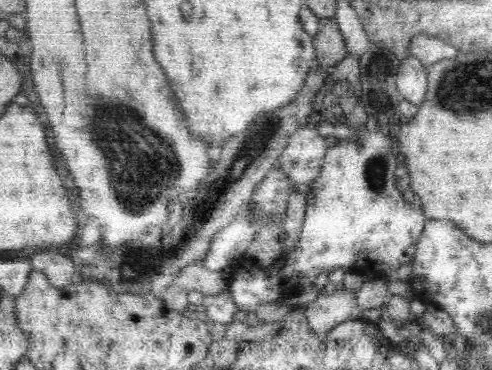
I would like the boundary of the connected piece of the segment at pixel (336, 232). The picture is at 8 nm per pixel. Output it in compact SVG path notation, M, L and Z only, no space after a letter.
M366 126L358 127L350 140L339 140L327 149L319 177L311 184L305 195L306 212L301 233L291 249L283 250L276 262L268 267L256 263L234 264L234 270L224 267L223 273L230 273L228 289L232 292L238 316L251 318L260 304L270 302L285 303L288 296L301 286L314 285L320 274L330 274L338 268L356 269L360 265L374 267L389 274L395 273L401 264L414 260L416 245L422 234L426 219L419 205L411 205L404 200L396 188L397 142L378 130L368 132Z

